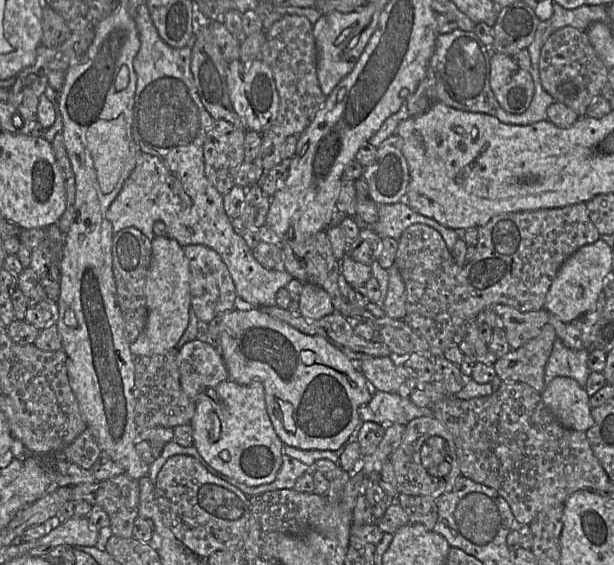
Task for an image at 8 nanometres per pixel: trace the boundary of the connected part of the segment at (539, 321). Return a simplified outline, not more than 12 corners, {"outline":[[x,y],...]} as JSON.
{"outline":[[504,304],[484,309],[512,350],[539,335],[550,313],[521,312]]}

